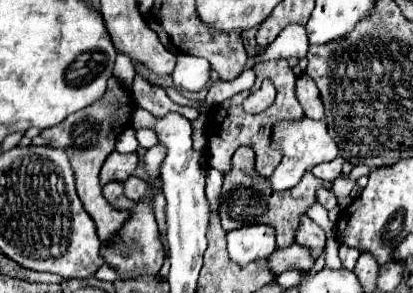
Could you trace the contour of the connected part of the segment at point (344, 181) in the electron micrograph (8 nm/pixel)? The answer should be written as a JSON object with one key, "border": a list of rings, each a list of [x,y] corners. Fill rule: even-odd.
{"border":[[[337,178],[333,182],[333,192],[335,192],[335,196],[337,196],[337,200],[339,200],[341,206],[347,206],[351,202],[351,190],[353,190],[355,184],[357,182],[349,180],[349,178]]]}

